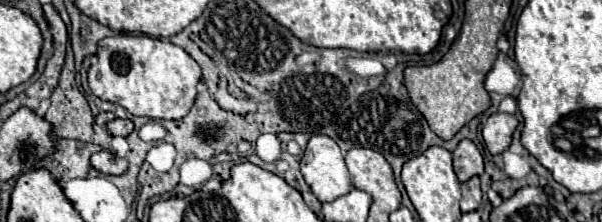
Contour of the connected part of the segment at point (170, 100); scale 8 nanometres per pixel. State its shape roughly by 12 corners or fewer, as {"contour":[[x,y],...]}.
{"contour":[[149,35],[101,39],[91,91],[131,115],[181,119],[201,67]]}

